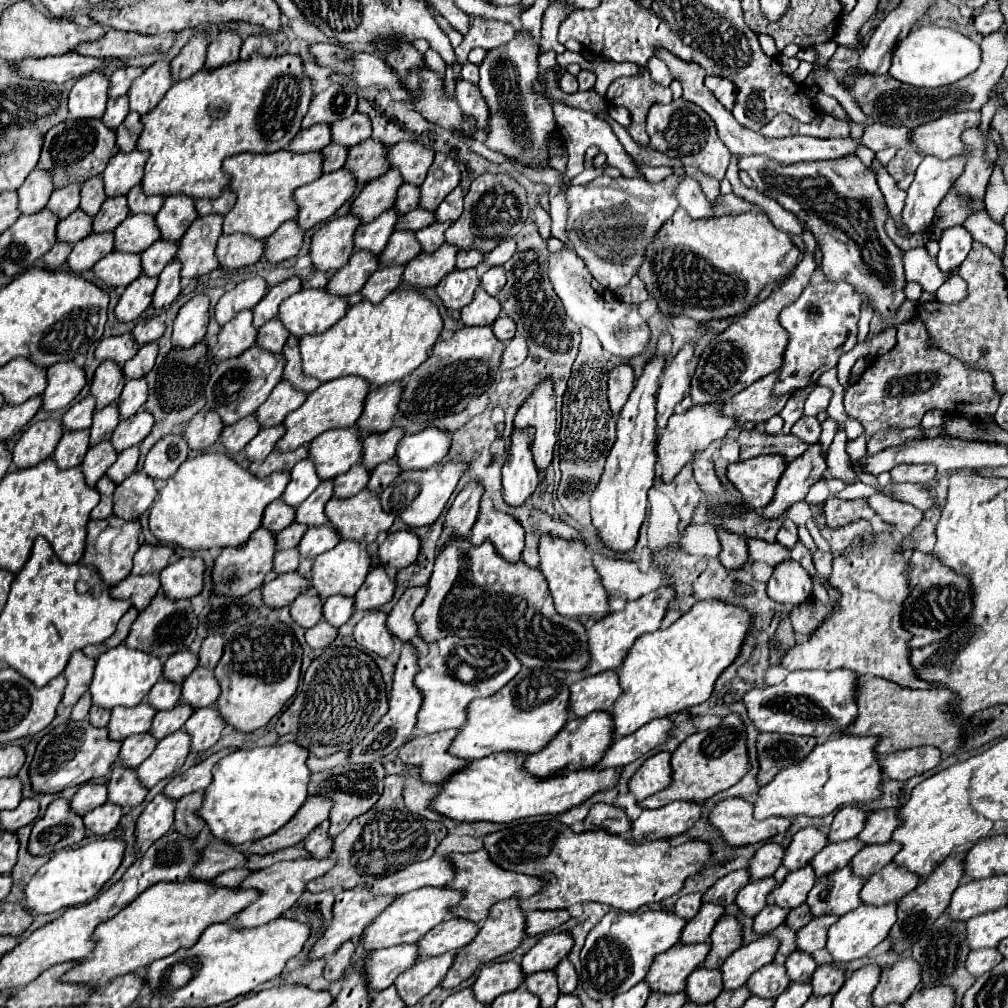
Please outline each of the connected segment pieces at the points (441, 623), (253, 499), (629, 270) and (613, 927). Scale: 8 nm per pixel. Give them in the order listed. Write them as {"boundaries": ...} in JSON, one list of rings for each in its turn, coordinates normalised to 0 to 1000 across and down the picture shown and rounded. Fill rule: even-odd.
{"boundaries":[[[[448,532],[440,540],[433,550],[425,589],[413,605],[413,617],[423,637],[442,631],[478,631],[500,639],[522,663],[575,667],[585,657],[579,619],[552,607],[538,567],[518,556],[498,556],[484,536],[470,542],[466,534],[456,536],[456,532]]],[[[198,450],[194,454],[185,456],[177,468],[165,476],[165,482],[159,486],[157,494],[153,496],[149,504],[149,528],[161,538],[161,540],[175,540],[185,546],[208,546],[208,544],[234,544],[240,542],[246,532],[258,524],[260,508],[262,504],[280,492],[284,480],[288,476],[288,470],[274,468],[266,474],[256,476],[246,466],[238,464],[232,456],[224,454],[222,450]]],[[[593,175],[579,185],[563,185],[563,240],[581,260],[585,272],[599,286],[619,286],[625,282],[627,274],[633,272],[635,264],[639,262],[643,242],[673,206],[673,200],[669,196],[669,185],[673,181],[673,175],[665,175],[655,183],[619,175]]],[[[605,903],[587,921],[575,946],[577,954],[575,974],[581,986],[587,992],[597,992],[613,988],[615,984],[631,978],[635,972],[639,972],[649,948],[657,946],[659,942],[667,940],[673,935],[679,917],[681,913],[675,913],[669,905],[659,903],[643,903],[643,905]]]]}

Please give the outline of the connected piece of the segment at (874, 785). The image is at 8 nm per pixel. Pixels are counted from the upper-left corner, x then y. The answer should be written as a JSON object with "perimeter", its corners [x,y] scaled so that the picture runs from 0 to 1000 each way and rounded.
{"perimeter":[[[831,730],[821,732],[812,738],[804,750],[800,750],[794,758],[786,758],[786,762],[774,764],[764,778],[760,778],[750,796],[748,810],[750,813],[758,813],[762,810],[780,810],[790,812],[794,808],[800,810],[819,810],[833,800],[839,798],[861,798],[875,790],[875,772],[877,766],[871,756],[869,736],[873,730]]]}

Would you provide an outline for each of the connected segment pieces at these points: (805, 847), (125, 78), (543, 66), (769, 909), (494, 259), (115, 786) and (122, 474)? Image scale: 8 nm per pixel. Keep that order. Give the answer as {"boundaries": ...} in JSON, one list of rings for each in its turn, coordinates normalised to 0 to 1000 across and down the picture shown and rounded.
{"boundaries":[[[[798,821],[786,829],[784,839],[778,845],[776,859],[782,863],[794,863],[804,857],[804,853],[821,837],[819,823]]],[[[119,65],[111,75],[109,75],[109,87],[107,87],[107,97],[117,97],[123,95],[131,83],[133,77],[137,77],[143,71],[143,67],[135,65]]],[[[550,50],[538,52],[534,60],[536,60],[536,65],[534,65],[534,73],[538,73],[538,71],[542,71],[544,67],[548,67],[548,65],[552,63],[552,52],[550,52]]],[[[762,897],[750,911],[748,911],[748,919],[746,923],[750,927],[764,927],[768,921],[772,921],[778,913],[780,913],[780,907],[782,907],[782,901],[774,901],[774,899],[768,899],[768,897]]],[[[500,238],[498,242],[494,242],[488,250],[484,250],[480,254],[480,262],[482,264],[498,264],[504,256],[508,256],[508,250],[512,248],[512,240],[510,238]]],[[[121,758],[111,760],[111,770],[107,774],[107,796],[117,798],[119,802],[135,802],[143,790],[145,782],[137,778],[137,770],[133,764],[123,762]]],[[[131,442],[131,444],[119,448],[117,454],[115,454],[115,458],[107,464],[105,472],[109,472],[109,476],[111,476],[113,480],[119,480],[127,470],[133,468],[133,464],[135,464],[135,460],[137,460],[137,450],[139,450],[139,448],[137,448],[137,442]]]]}

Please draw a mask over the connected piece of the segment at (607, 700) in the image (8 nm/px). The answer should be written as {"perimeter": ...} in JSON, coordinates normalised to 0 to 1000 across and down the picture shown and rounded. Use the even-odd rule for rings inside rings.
{"perimeter":[[[611,665],[579,671],[565,681],[565,702],[569,710],[583,710],[589,704],[605,704],[615,692],[615,677]]]}

